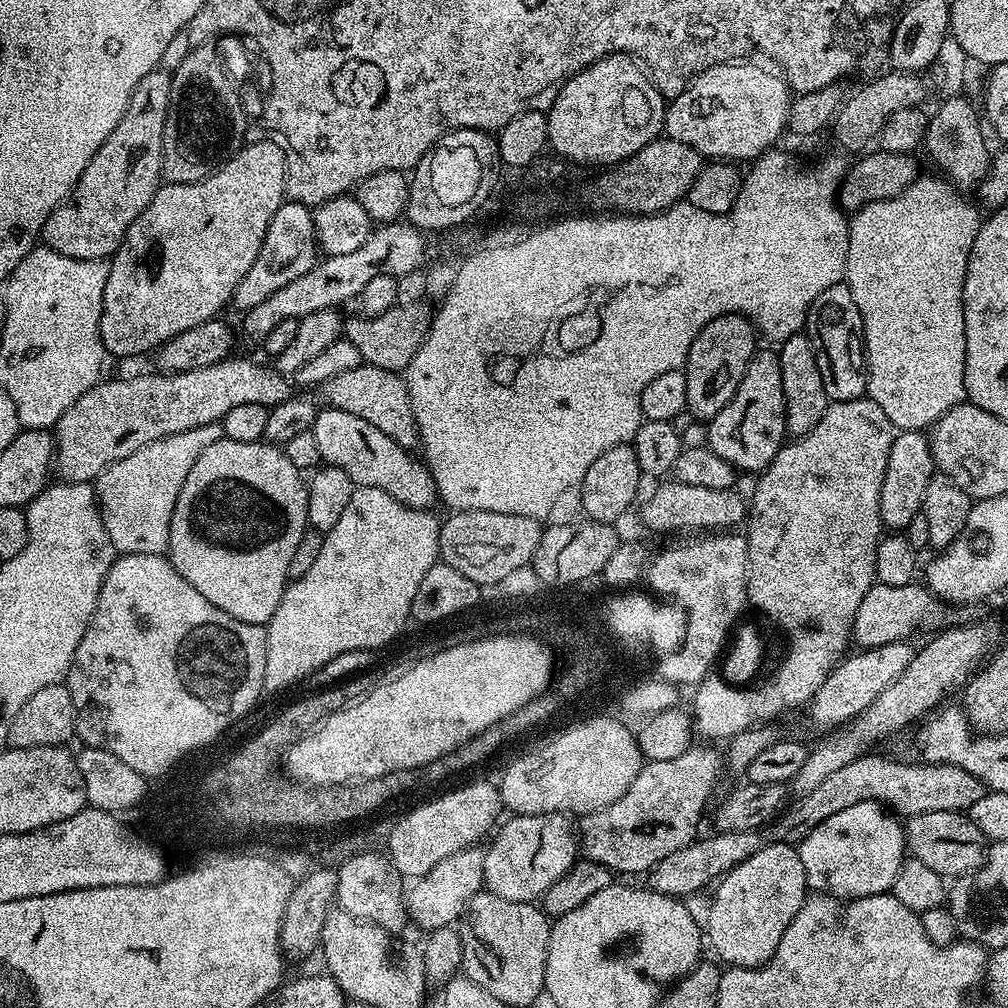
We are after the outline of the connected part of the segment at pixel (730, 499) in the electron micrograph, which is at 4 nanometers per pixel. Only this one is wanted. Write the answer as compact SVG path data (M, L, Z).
M675 478L665 479L648 496L644 505L641 503L640 520L652 532L676 532L679 528L704 528L700 530L732 530L735 524L743 525L746 520L746 500L736 490L706 490L706 486L686 486Z

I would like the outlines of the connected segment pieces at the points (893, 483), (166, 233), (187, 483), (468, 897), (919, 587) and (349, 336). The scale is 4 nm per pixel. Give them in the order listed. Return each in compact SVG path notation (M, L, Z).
M897 431L890 446L890 458L886 458L886 478L882 478L880 495L880 523L888 530L904 530L914 516L921 513L920 507L936 472L928 436L923 431Z
M267 139L256 140L253 144L252 141L245 143L239 152L235 152L233 156L228 157L216 171L198 182L190 182L189 184L165 183L157 188L150 206L146 206L146 210L142 210L142 214L138 214L138 218L134 218L130 230L126 230L120 248L110 258L110 278L106 280L106 294L102 300L100 337L104 343L105 353L109 357L140 356L143 352L148 351L148 353L151 353L163 346L170 338L182 334L182 330L194 330L194 326L198 326L202 322L217 319L221 315L220 311L231 305L232 295L238 286L238 282L242 282L242 278L246 278L250 266L254 266L254 258L258 258L258 254L262 250L262 238L266 238L266 230L270 226L274 214L286 200L284 191L286 152L275 139Z
M222 438L190 466L190 474L182 482L174 514L170 518L170 538L167 557L174 570L218 610L238 618L238 622L267 625L278 610L278 602L288 587L290 558L302 542L302 534L309 531L308 489L301 469L290 462L288 455L271 442L234 442Z
M463 848L450 854L450 858L442 858L434 870L415 877L413 884L416 885L406 892L406 907L413 925L424 928L425 933L455 925L469 902L484 888L484 848Z
M879 582L873 583L866 598L862 598L862 606L858 606L858 614L852 623L851 639L855 643L857 640L860 643L859 647L867 650L883 644L907 641L908 635L918 631L923 624L929 624L932 630L943 629L946 624L943 606L945 607L920 582L913 582L906 586L886 586Z
M424 302L412 305L397 304L395 308L386 310L386 314L356 314L353 320L349 319L345 323L343 335L350 342L354 342L354 346L358 346L358 354L363 363L373 364L382 370L403 373L414 354L418 354L428 327L432 325L434 312L426 305Z

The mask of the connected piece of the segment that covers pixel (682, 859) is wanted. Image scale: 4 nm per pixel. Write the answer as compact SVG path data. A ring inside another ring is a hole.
M865 754L854 758L854 762L846 762L846 766L841 766L835 774L829 774L815 790L803 793L797 804L789 803L763 831L713 831L712 836L705 840L697 838L682 850L674 850L670 858L662 858L662 862L647 873L647 887L661 892L663 896L689 898L702 891L708 883L711 885L719 881L730 869L737 868L743 860L763 848L766 841L770 844L799 845L808 829L818 826L818 822L826 822L830 814L838 814L838 810L846 810L846 806L854 806L863 800L882 804L893 813L907 818L938 810L967 813L968 808L974 806L974 802L978 802L986 791L977 776L953 764L899 764L886 756L872 755Z

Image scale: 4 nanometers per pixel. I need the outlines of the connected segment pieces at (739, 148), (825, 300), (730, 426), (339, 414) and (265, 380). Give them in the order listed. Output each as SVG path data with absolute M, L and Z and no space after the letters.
M752 62L713 64L705 72L699 72L685 86L682 94L671 97L665 107L663 135L698 150L701 157L719 158L724 162L751 162L769 151L775 145L772 143L788 128L788 112L792 108L794 96L783 75L775 71L767 72L756 64L748 63Z
M847 283L830 286L830 290L822 290L822 294L814 298L808 311L806 334L814 346L814 358L818 358L818 370L822 370L822 386L826 386L829 401L863 397L868 390L864 323Z
M758 350L750 358L750 366L746 366L746 374L742 374L738 390L734 390L734 398L730 398L730 402L718 410L714 419L707 421L707 447L741 473L759 474L767 468L785 443L785 410L780 357L775 351Z
M325 407L317 411L310 430L314 434L314 442L318 442L321 461L345 472L353 485L386 490L390 498L402 502L407 508L423 510L437 503L436 479L429 472L427 463L416 461L409 449L398 446L398 442L382 434L378 426L370 426L366 418L346 414L346 410Z
M229 358L220 360L214 366L206 366L198 370L185 372L153 371L153 376L132 376L129 380L108 380L95 384L62 418L56 423L54 439L56 455L54 472L61 481L69 484L86 484L95 481L96 477L108 465L134 454L142 446L160 440L170 434L182 434L186 430L194 430L206 424L220 424L234 406L242 406L246 402L261 404L271 410L275 404L286 402L294 395L294 384L285 373L276 371L275 367L263 368L252 360L236 360Z

